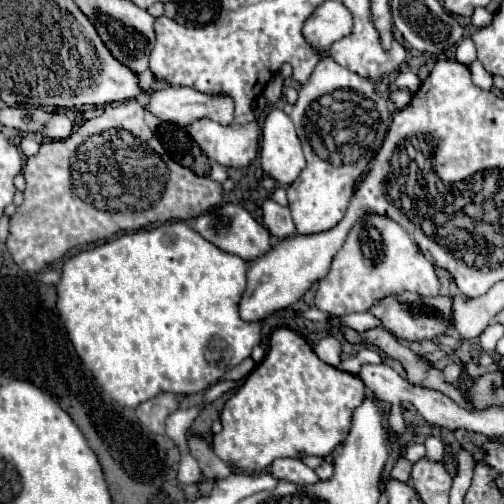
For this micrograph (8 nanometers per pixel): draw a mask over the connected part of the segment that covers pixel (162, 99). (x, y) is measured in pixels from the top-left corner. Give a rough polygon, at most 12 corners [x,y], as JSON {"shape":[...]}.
{"shape":[[163,86],[147,110],[165,122],[189,126],[211,118],[231,124],[227,96]]}

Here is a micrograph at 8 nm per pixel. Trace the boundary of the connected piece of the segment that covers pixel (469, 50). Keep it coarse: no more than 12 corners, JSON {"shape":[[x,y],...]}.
{"shape":[[473,40],[457,46],[457,62],[471,66],[477,58]]}

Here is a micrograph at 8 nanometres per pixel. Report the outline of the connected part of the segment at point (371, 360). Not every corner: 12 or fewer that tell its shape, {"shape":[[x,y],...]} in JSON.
{"shape":[[363,348],[353,360],[357,368],[363,364],[379,364],[379,354]]}

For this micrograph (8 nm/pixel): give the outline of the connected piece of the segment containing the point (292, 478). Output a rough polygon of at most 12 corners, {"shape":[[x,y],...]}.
{"shape":[[279,458],[269,472],[299,486],[319,482],[299,458]]}

